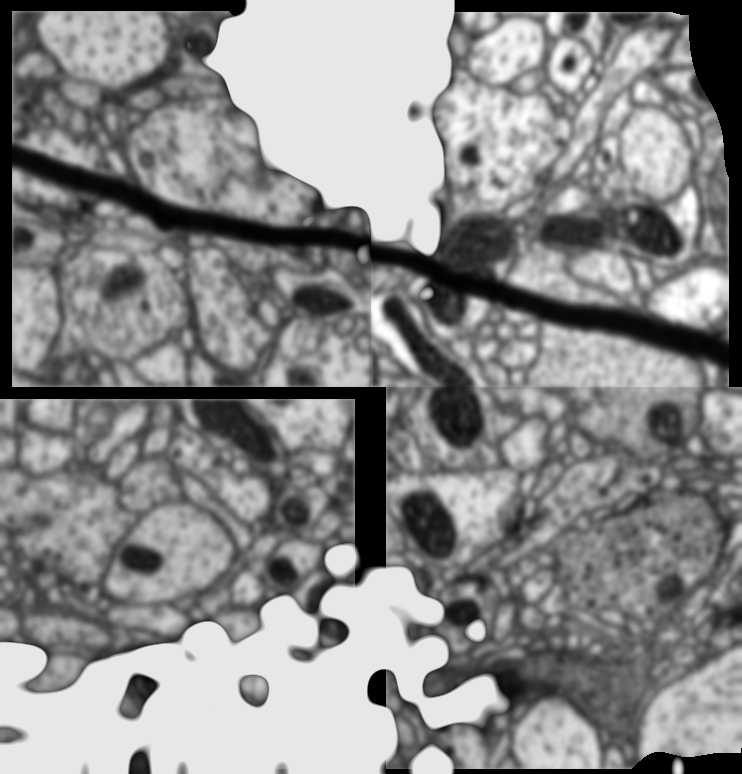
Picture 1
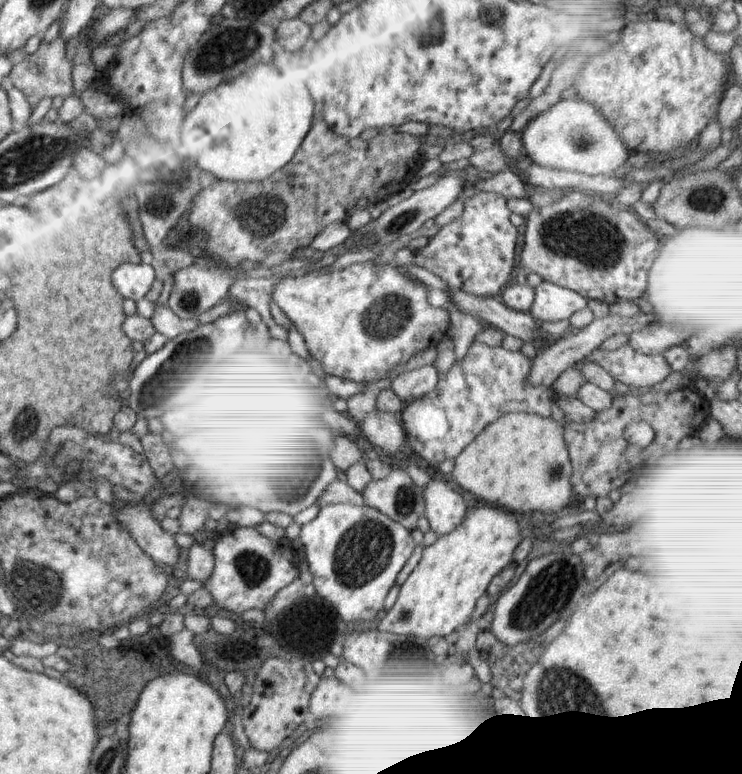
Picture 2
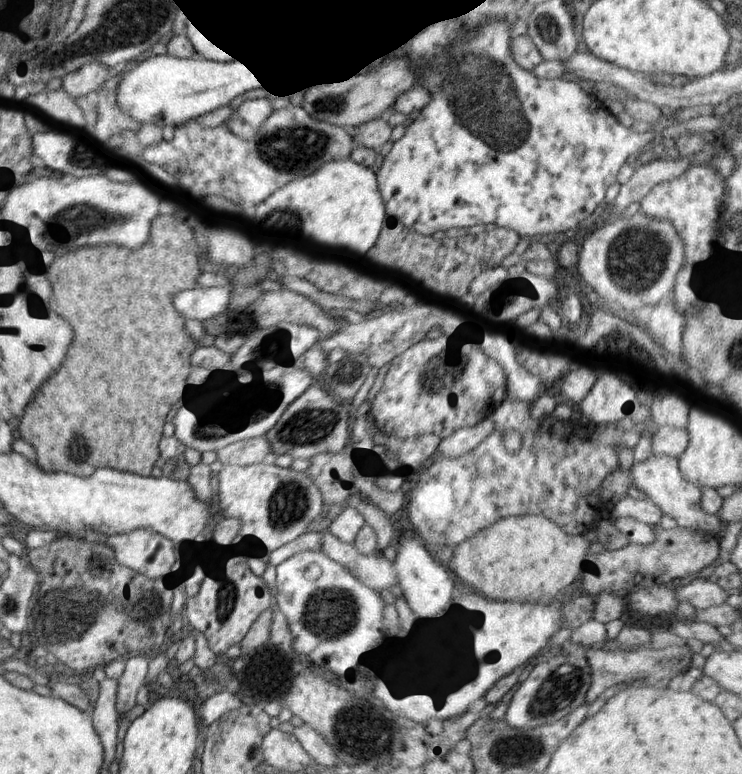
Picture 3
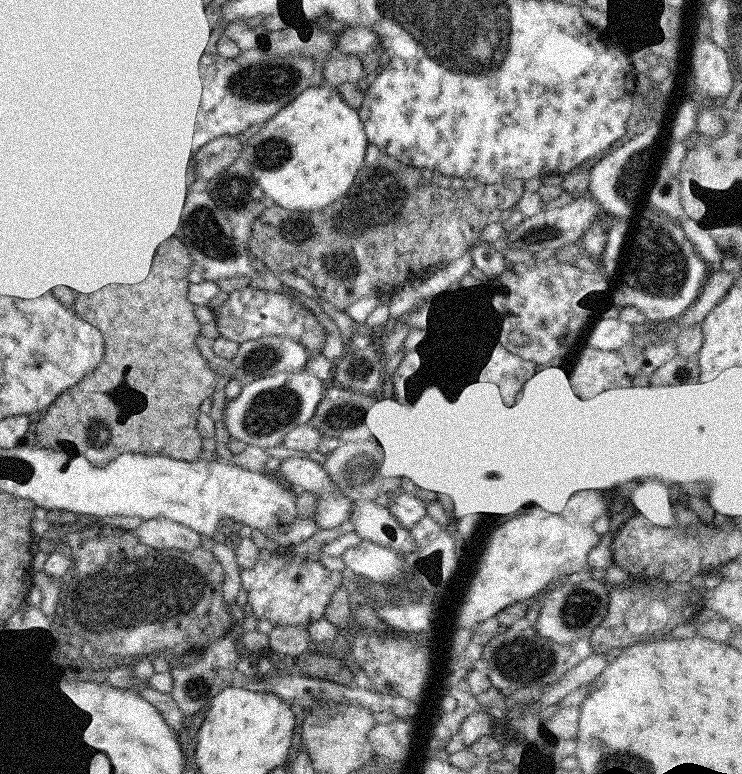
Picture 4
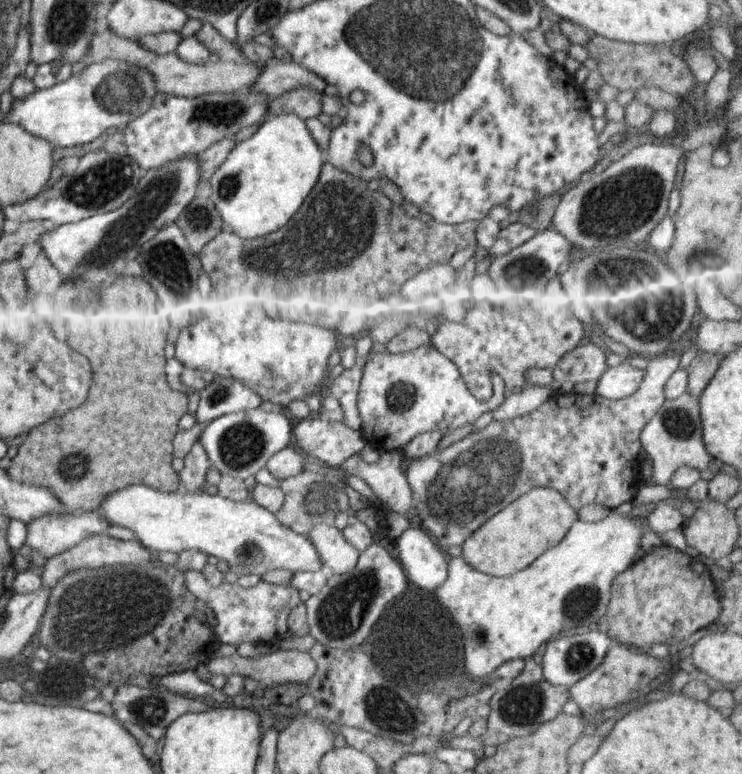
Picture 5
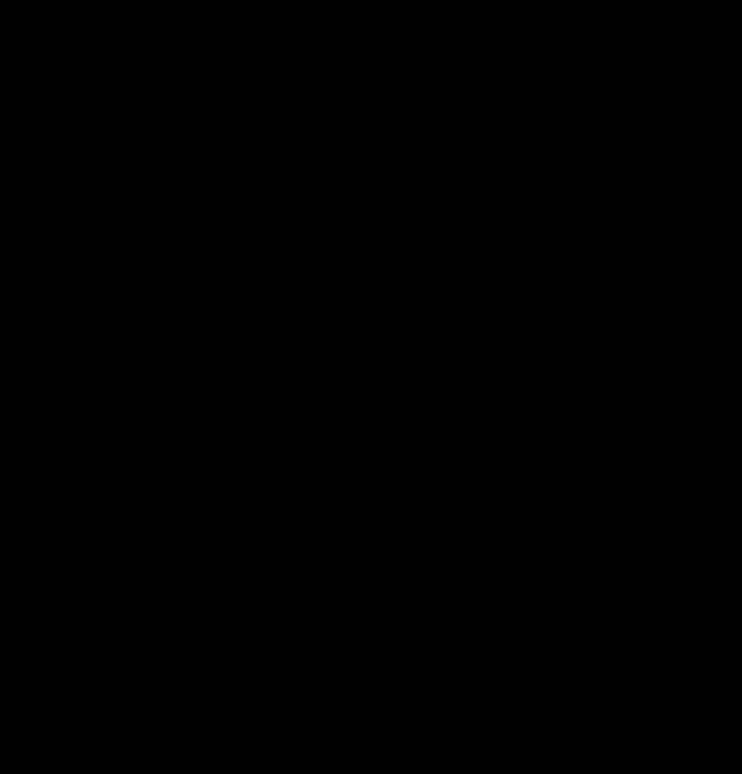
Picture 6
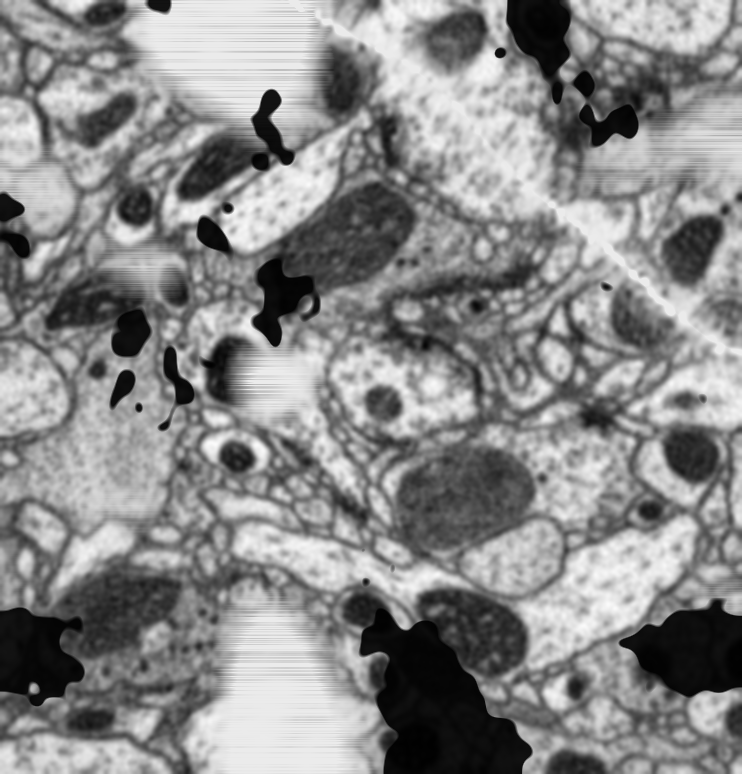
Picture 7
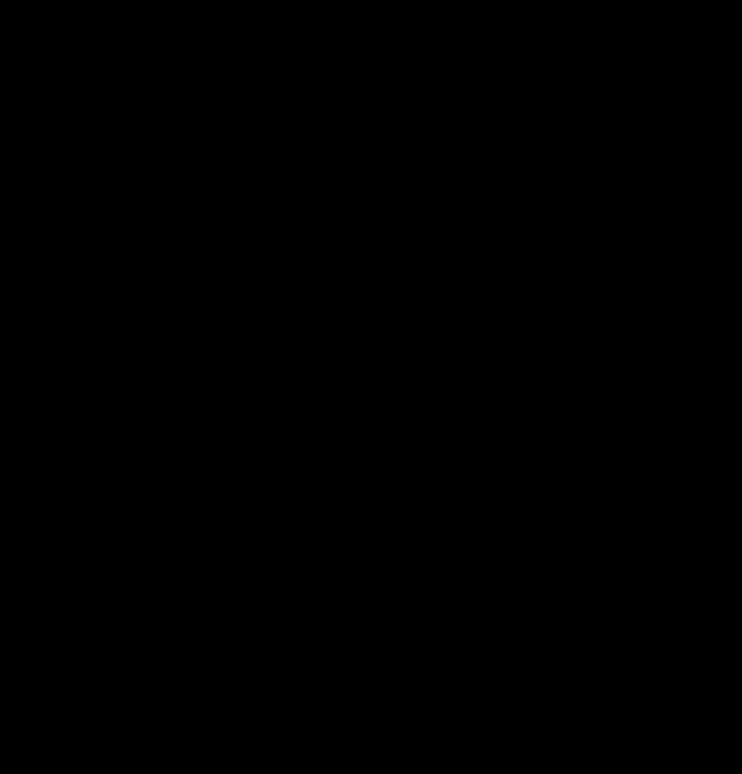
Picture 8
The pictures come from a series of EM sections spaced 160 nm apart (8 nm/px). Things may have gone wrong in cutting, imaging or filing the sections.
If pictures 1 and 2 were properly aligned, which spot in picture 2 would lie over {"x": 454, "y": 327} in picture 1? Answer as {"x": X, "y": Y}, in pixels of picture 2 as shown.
{"x": 187, "y": 305}

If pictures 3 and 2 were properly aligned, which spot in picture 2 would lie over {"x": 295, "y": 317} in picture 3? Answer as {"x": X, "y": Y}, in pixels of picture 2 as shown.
{"x": 200, "y": 291}

